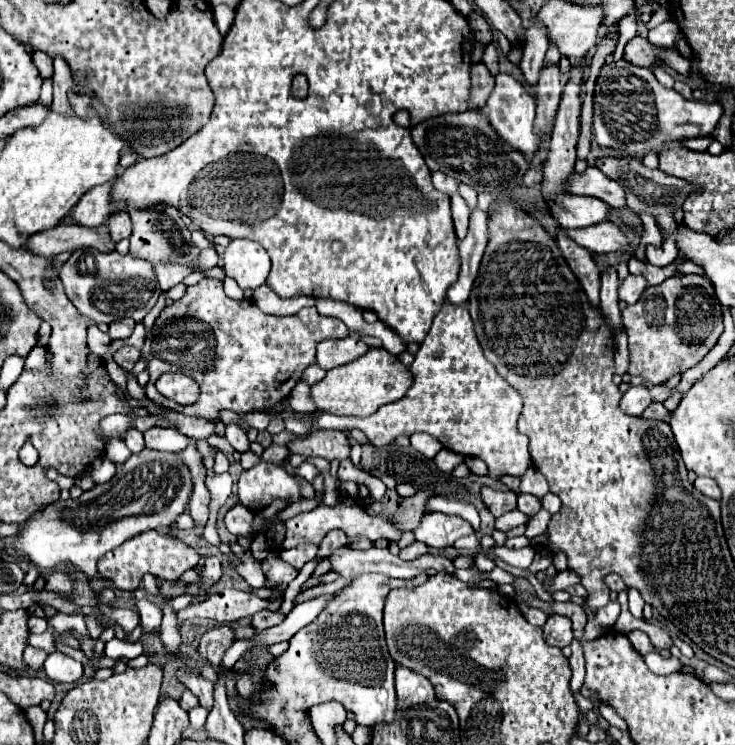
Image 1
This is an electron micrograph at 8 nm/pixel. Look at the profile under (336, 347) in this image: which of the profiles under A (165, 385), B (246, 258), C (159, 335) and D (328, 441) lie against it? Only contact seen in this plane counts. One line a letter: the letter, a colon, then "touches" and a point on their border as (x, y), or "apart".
A: apart
B: apart
C: touches (326, 339)
D: apart

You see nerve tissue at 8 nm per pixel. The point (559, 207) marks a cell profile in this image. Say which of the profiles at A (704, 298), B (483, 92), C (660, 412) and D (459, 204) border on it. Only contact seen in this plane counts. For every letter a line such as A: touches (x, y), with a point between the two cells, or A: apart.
A: apart
B: apart
C: apart
D: apart

